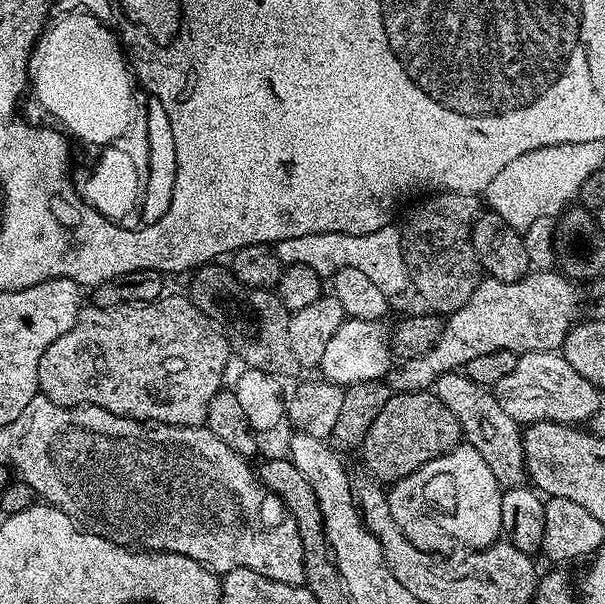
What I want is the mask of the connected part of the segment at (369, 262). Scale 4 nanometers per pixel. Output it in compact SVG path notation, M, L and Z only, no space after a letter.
M389 224L378 232L370 232L366 236L350 236L349 234L311 234L310 236L294 236L290 240L282 240L274 246L278 260L284 266L306 264L306 268L314 268L321 276L331 276L344 266L358 268L363 274L370 276L382 293L387 296L400 294L409 289L408 269L400 247L400 232L395 225Z

